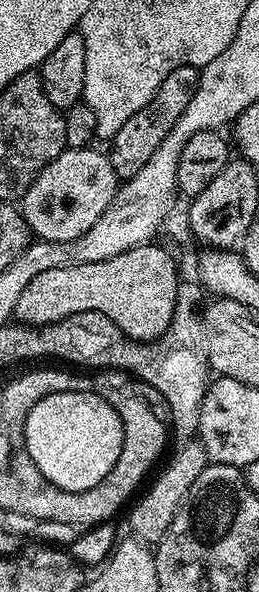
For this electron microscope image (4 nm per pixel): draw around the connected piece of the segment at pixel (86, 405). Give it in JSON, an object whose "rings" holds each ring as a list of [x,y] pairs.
{"rings":[[[96,391],[47,394],[47,398],[39,398],[31,406],[31,414],[27,414],[23,425],[23,451],[35,462],[43,478],[68,492],[99,486],[125,445],[125,427],[119,414],[108,399],[97,395]]]}

